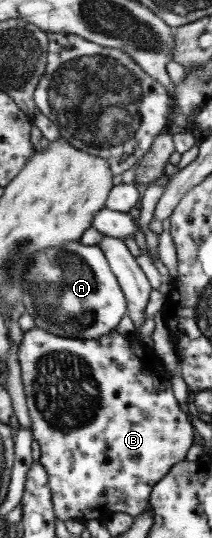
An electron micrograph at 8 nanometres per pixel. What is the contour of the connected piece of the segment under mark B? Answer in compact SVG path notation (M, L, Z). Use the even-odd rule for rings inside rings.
M34 327L23 334L23 339L18 345L18 359L21 368L21 379L29 408L29 416L32 422L33 437L41 447L40 462L48 472L50 478L50 490L52 490L52 501L54 511L59 520L66 521L70 518L79 521L105 520L113 513L126 513L132 517L143 512L149 504L149 493L154 485L166 476L170 467L185 459L185 454L193 445L194 429L190 418L183 406L180 406L170 389L170 375L165 369L157 353L148 350L136 340L135 334L122 335L112 332L110 335L100 336L97 340L83 340L82 338L60 337L58 334L50 333L49 330Z

